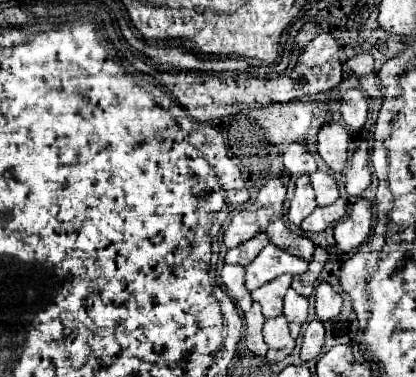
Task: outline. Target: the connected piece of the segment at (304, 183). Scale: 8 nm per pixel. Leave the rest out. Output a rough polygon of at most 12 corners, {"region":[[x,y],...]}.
{"region":[[306,174],[296,180],[288,220],[302,224],[316,208],[314,190]]}

